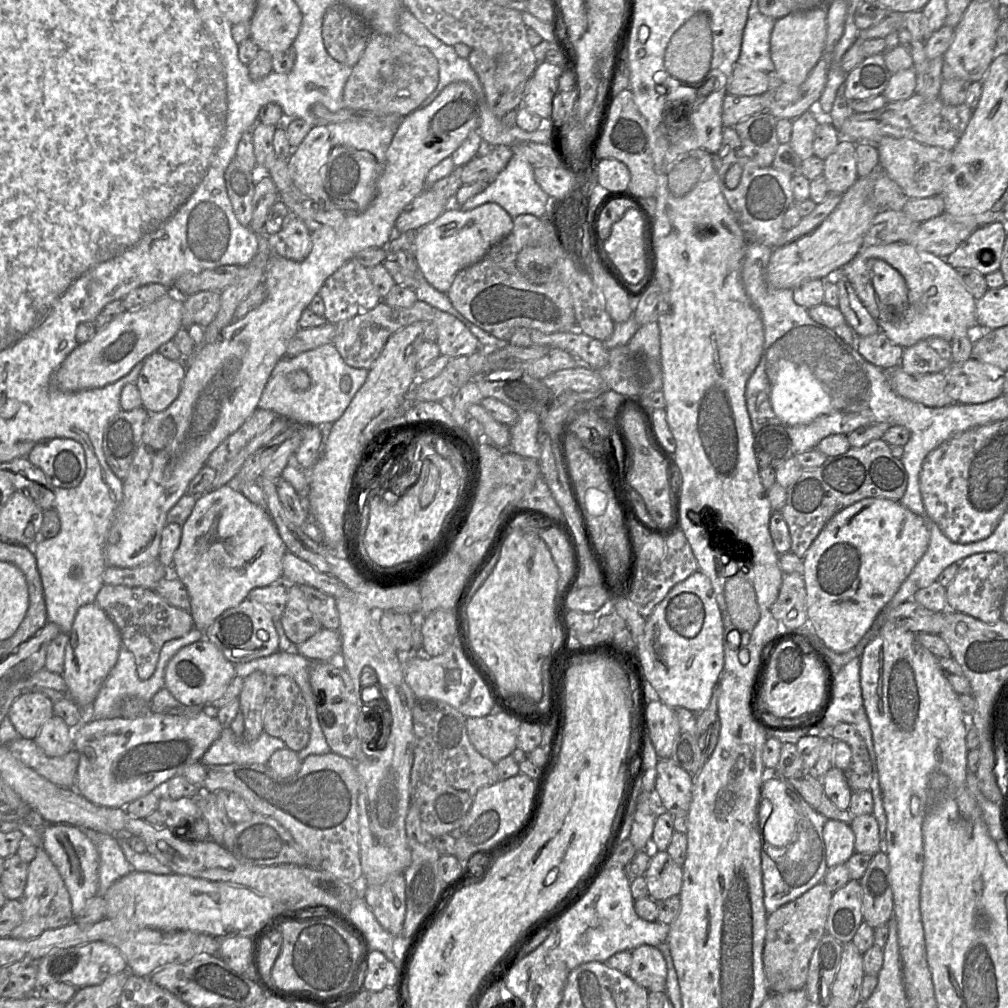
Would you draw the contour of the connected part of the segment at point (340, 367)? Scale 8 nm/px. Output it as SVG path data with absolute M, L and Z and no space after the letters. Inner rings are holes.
M332 343L324 344L292 358L286 356L282 358L271 372L258 402L258 408L271 410L277 417L287 418L291 424L315 426L333 424L345 412L367 376L367 369L347 365ZM295 370L303 370L310 376L311 385L307 390L295 391L290 387L287 375ZM344 376L351 379L351 386L347 391L342 390L340 386Z

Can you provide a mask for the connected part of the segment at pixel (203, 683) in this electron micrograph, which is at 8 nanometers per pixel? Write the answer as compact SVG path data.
M206 638L181 648L168 662L165 684L183 706L202 706L220 697L236 676L235 665Z

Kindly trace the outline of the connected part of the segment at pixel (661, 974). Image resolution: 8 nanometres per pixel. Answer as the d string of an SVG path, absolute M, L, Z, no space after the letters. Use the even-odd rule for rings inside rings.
M643 944L631 951L628 975L640 986L651 991L665 991L667 966L660 950Z

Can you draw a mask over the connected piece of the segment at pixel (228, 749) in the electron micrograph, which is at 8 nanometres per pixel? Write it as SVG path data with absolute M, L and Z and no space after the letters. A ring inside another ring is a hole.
M225 727L200 761L207 765L267 764L276 750L284 748L284 741L265 731L254 742L248 743L236 737L229 727Z

